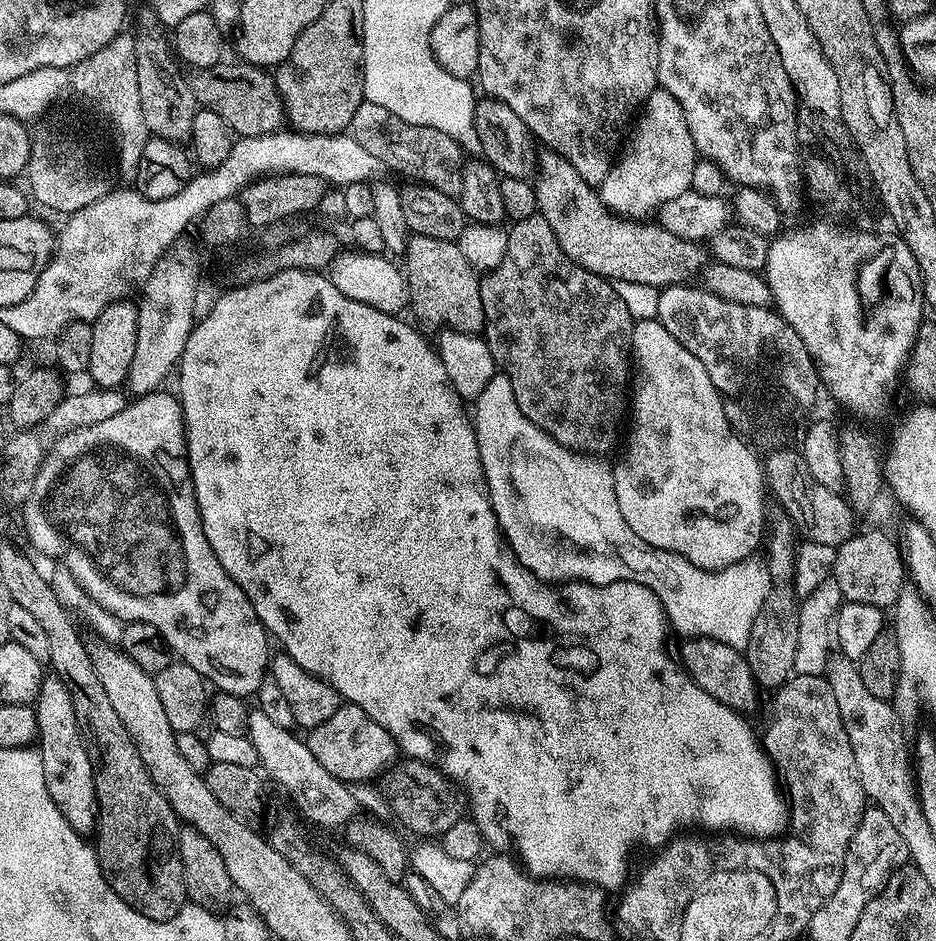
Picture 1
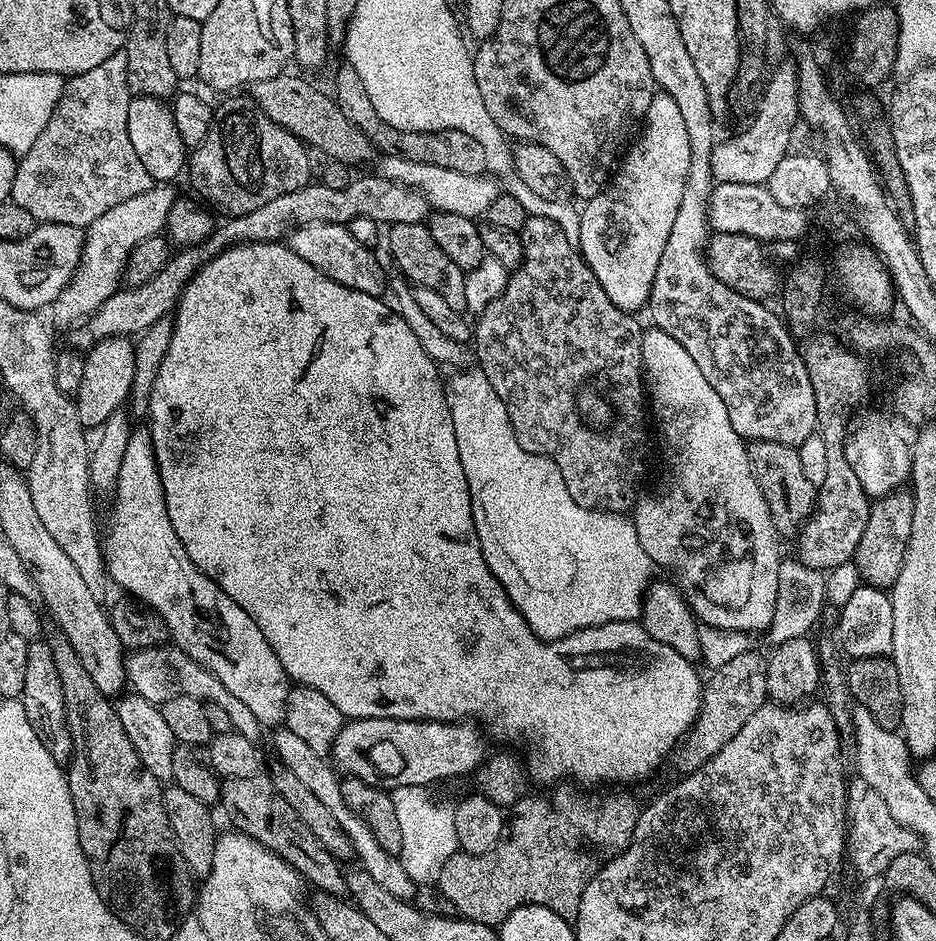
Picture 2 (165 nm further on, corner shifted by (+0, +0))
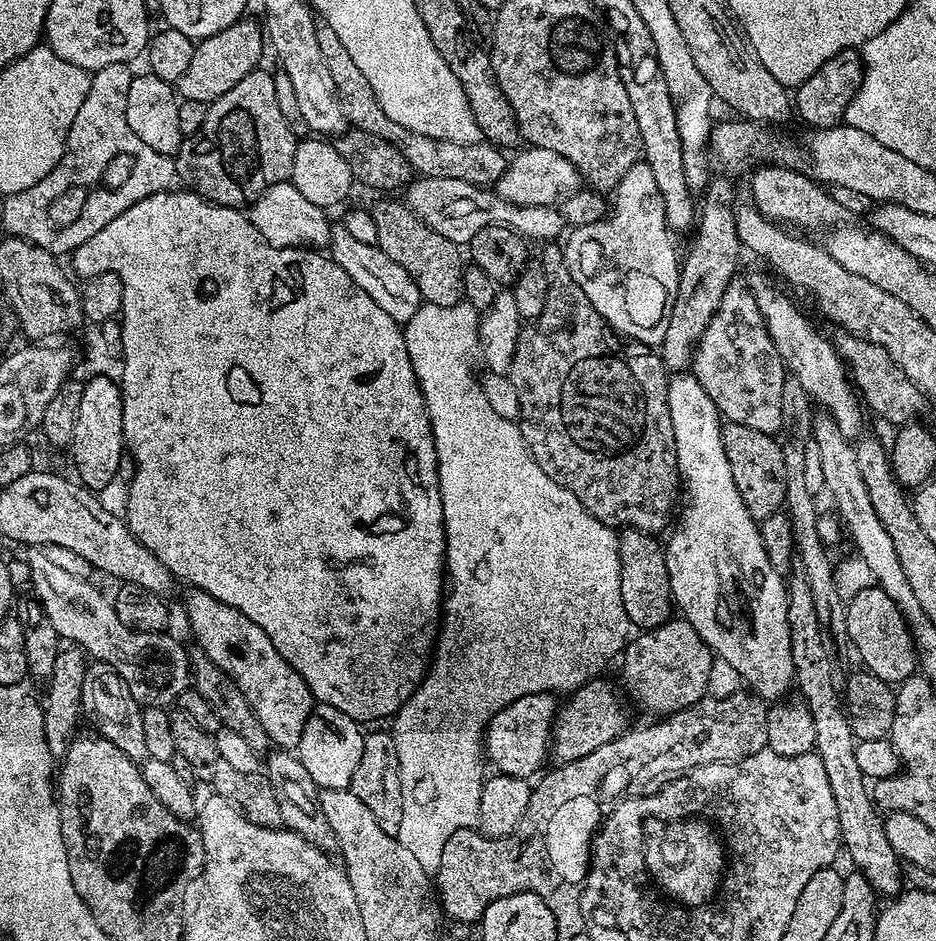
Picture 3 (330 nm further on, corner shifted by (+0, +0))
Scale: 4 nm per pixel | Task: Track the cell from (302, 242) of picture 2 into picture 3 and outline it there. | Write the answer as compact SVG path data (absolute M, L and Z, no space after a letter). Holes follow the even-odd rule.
M290 182L275 184L265 190L259 198L247 209L248 220L262 234L267 244L276 248L306 248L309 250L324 250L329 247L332 239L333 221L328 221L329 213L311 203Z

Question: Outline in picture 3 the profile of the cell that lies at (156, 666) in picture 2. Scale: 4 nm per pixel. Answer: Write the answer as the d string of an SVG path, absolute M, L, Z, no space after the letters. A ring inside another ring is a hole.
M36 546L29 547L28 553L23 553L22 558L30 566L32 575L31 591L40 601L42 610L46 610L46 618L58 630L61 641L71 642L79 646L93 661L110 666L122 678L122 682L130 690L130 694L144 708L168 708L175 705L176 698L186 691L192 684L192 666L190 663L189 649L184 649L174 637L164 632L139 632L130 630L118 622L118 614L114 610L112 600L104 597L92 585L91 579L84 579L77 575L69 574L60 567L60 561L51 563L41 549Z

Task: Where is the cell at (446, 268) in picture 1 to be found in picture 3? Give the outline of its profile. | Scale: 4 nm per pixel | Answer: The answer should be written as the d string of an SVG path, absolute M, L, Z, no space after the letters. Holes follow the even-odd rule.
M380 198L376 205L371 205L370 211L374 218L374 226L378 226L380 248L390 258L394 258L394 262L398 262L402 270L410 274L410 278L414 278L423 303L454 306L464 300L466 260L462 255L461 245L450 242L450 238L442 238L442 234L434 234L430 226L423 224L410 211L403 199Z

